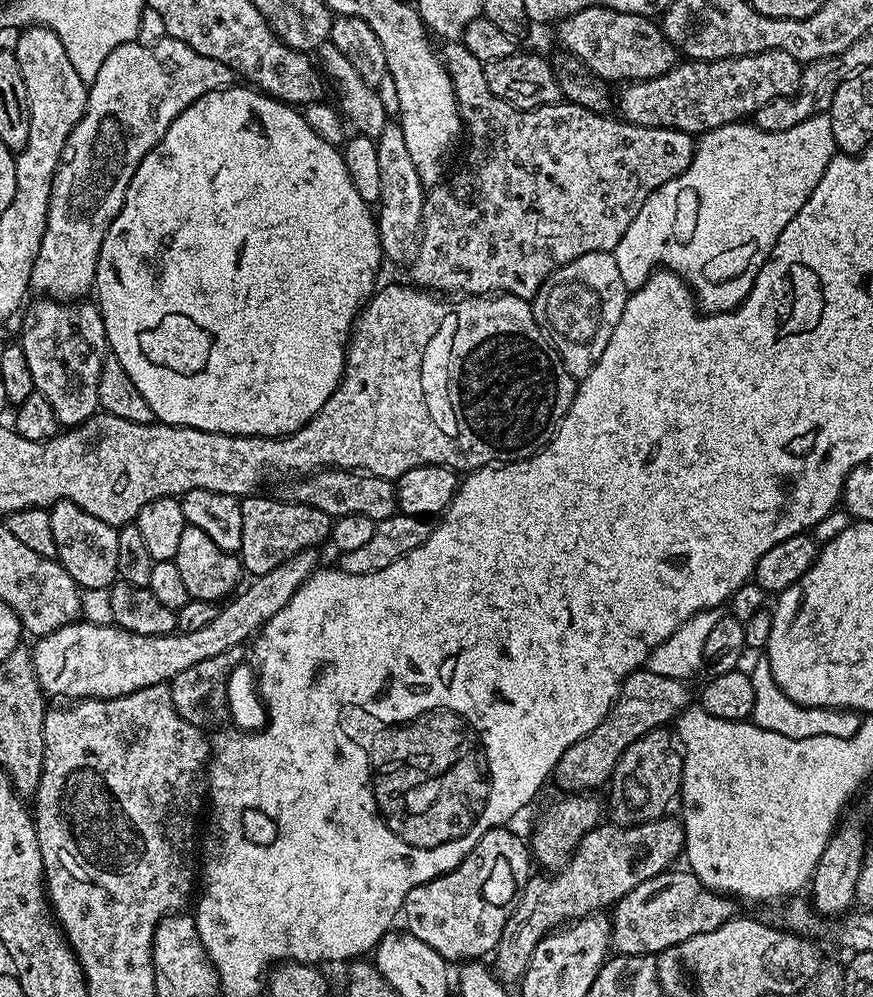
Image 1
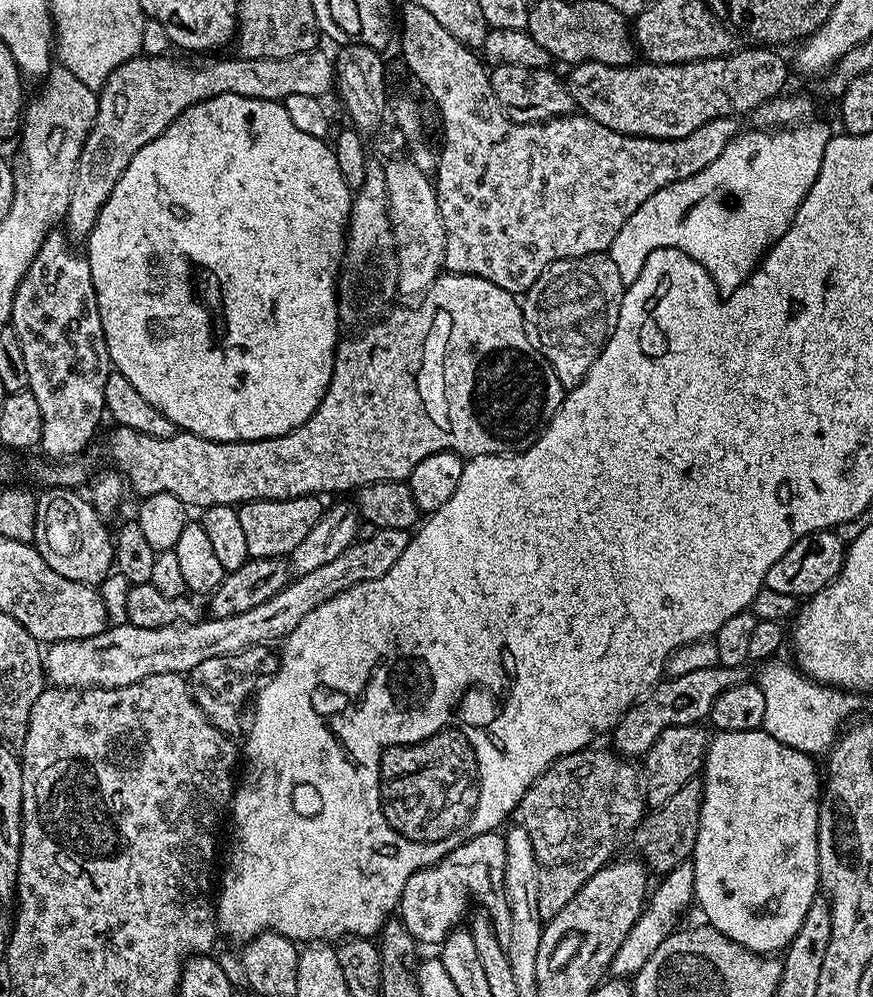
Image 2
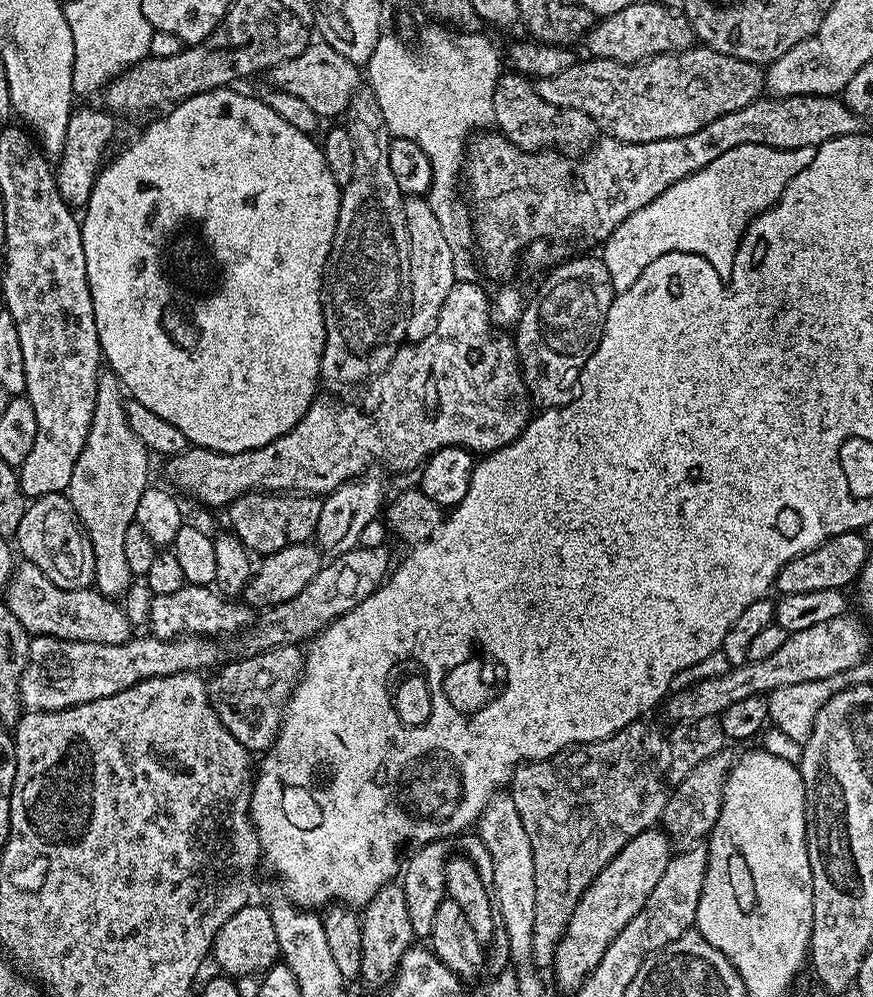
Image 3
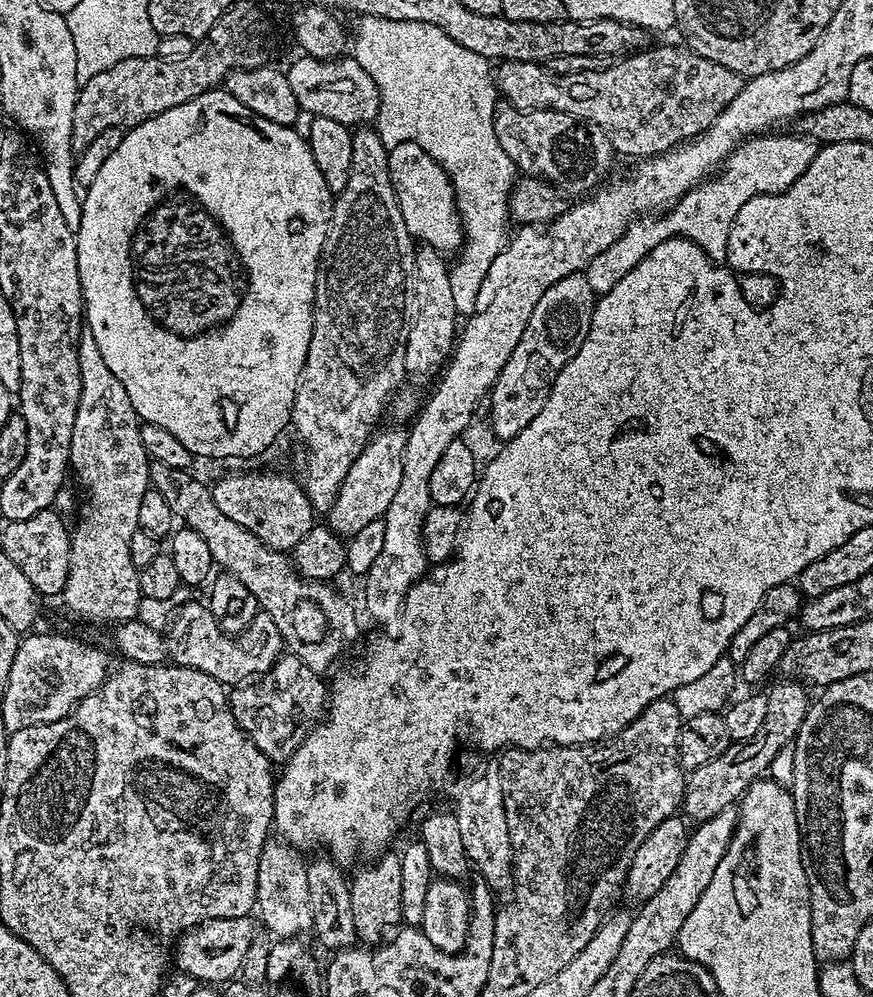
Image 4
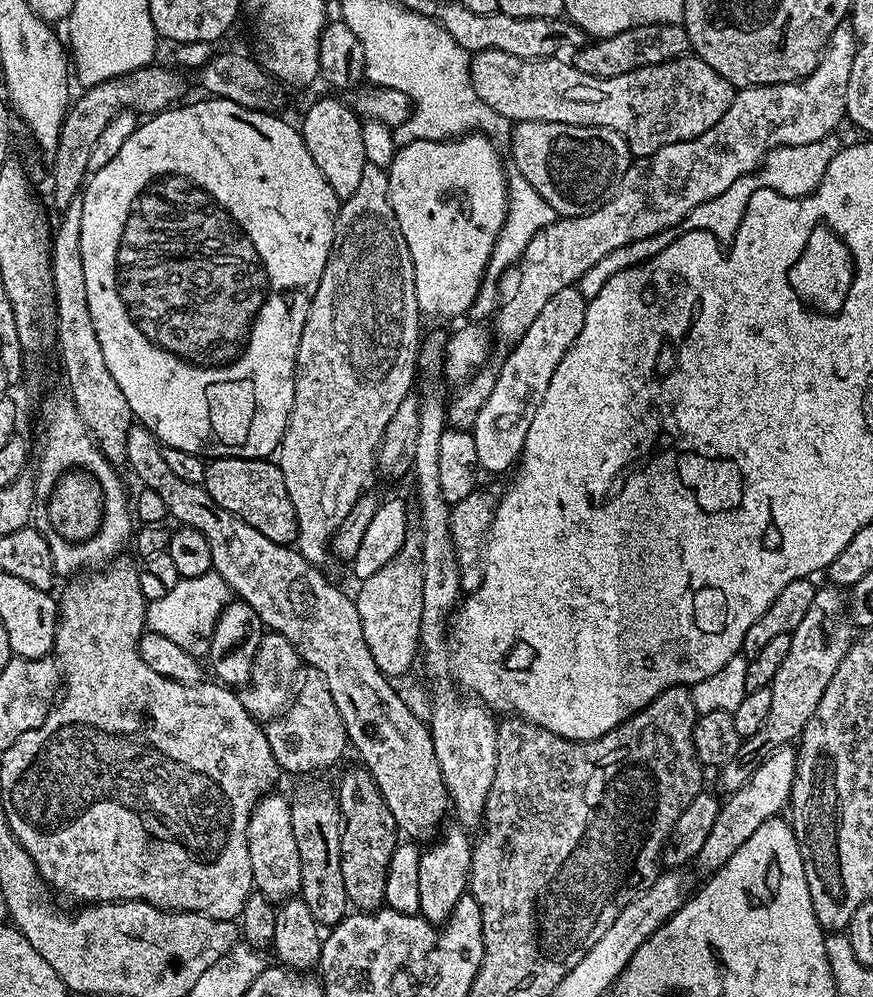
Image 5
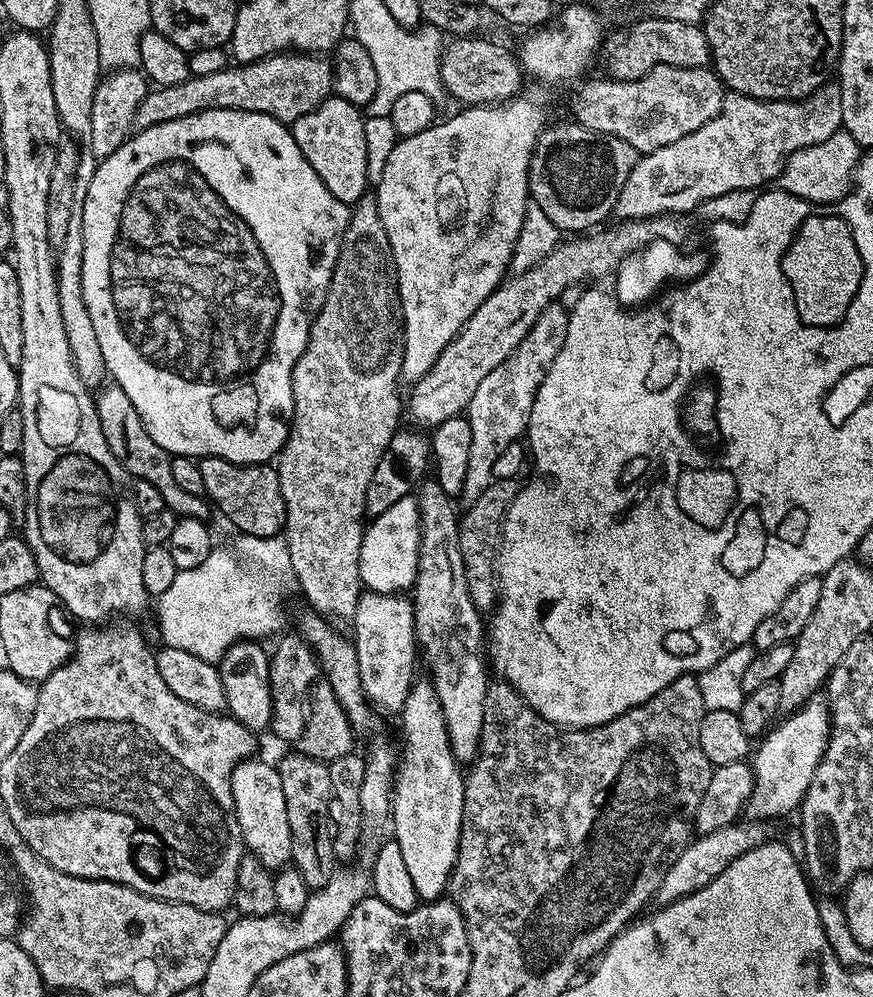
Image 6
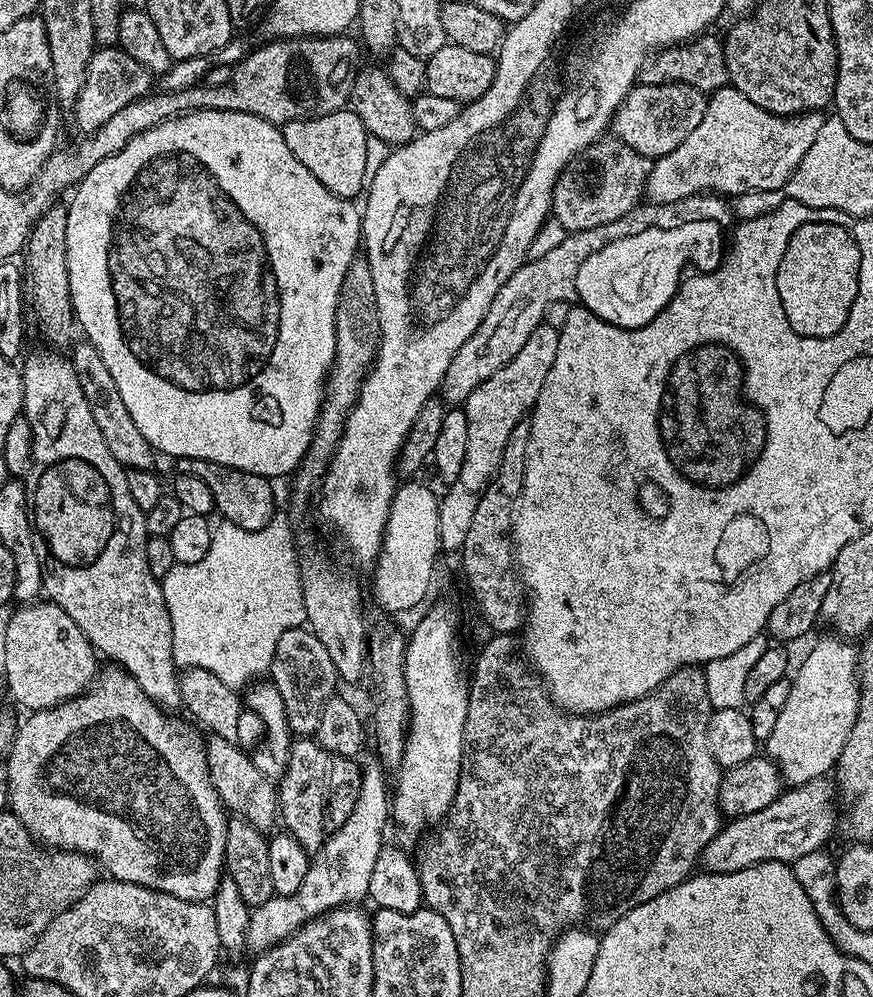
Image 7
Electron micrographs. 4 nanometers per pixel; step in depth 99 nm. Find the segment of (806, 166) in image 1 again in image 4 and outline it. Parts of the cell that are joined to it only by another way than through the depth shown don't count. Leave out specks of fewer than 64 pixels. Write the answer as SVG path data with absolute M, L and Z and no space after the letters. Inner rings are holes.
M761 134L745 140L729 154L715 175L703 180L697 188L691 188L673 208L657 216L649 214L633 220L614 246L602 250L602 254L588 264L586 275L592 289L597 294L614 290L614 286L622 282L622 278L630 274L630 270L634 270L634 266L638 266L650 250L654 250L654 246L672 236L694 242L714 262L727 261L730 256L728 239L734 218L738 218L738 210L742 210L742 206L746 206L746 202L755 196L784 192L820 152L821 145L810 136L776 135L780 134Z

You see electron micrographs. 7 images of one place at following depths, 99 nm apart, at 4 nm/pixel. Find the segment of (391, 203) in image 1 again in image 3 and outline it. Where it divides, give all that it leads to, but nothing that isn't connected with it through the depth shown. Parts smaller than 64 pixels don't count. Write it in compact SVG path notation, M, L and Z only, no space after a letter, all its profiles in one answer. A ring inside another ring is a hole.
M405 199L404 217L410 250L410 294L412 295L407 339L415 342L426 339L432 333L432 327L436 324L438 314L446 302L446 294L450 294L450 290L458 281L450 242L446 242L446 237L442 234L442 226L438 226L438 218L434 218L434 210L427 199Z

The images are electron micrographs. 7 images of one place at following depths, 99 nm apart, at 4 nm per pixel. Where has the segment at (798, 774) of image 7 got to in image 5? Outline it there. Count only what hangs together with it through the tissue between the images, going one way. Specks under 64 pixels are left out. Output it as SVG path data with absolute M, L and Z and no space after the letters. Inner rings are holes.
M792 746L774 750L762 761L758 770L754 770L751 778L721 803L718 818L714 818L714 826L710 826L710 834L696 855L694 867L698 871L711 874L719 870L723 864L730 862L734 850L738 850L738 846L742 846L742 842L746 842L746 838L762 826L762 822L779 817L783 813L780 811L789 807L792 783L796 777L796 754L797 749Z

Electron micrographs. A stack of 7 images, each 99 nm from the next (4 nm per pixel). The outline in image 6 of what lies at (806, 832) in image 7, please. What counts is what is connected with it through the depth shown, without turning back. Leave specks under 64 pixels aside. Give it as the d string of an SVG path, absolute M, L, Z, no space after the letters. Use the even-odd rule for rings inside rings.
M737 822L714 830L705 836L697 835L692 843L686 846L686 850L682 850L682 854L678 854L674 866L670 866L670 870L666 870L666 878L662 878L662 886L658 886L655 894L655 903L660 906L672 904L676 900L686 898L690 894L710 886L710 882L714 882L714 878L718 878L718 874L722 874L722 870L726 870L726 866L730 866L730 862L734 862L734 858L765 843L764 828L765 825L760 822Z

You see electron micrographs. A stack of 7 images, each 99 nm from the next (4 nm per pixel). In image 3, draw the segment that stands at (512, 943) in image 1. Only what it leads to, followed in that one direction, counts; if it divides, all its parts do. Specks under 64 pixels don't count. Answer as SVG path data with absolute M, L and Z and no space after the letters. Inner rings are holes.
M725 750L706 758L706 762L698 762L698 766L694 766L694 770L690 770L690 774L686 774L686 778L682 778L682 782L675 785L669 795L662 817L662 831L672 841L673 849L683 850L703 845L712 833L724 801L724 779L728 777L734 763L734 756L730 752Z

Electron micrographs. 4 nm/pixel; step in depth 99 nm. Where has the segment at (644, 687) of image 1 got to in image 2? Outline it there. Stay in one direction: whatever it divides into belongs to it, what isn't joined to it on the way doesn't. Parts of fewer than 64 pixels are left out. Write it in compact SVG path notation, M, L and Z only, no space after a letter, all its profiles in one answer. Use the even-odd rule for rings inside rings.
M716 664L708 669L682 674L681 677L661 679L643 700L637 700L632 709L616 723L610 733L613 744L611 747L625 758L643 757L644 753L650 750L650 746L654 746L662 730L687 724L699 725L707 721L710 706L714 706L718 694L722 694L722 690L730 690L730 686L745 683L744 674L744 668L723 668Z

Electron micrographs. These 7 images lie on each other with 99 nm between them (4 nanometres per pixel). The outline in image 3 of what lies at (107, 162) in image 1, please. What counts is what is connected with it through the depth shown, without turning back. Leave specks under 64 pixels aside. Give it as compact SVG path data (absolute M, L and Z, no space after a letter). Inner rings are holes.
M312 42L306 50L302 50L302 54L298 54L298 58L290 58L271 68L270 84L273 89L285 91L286 94L297 97L299 101L306 102L319 118L325 116L340 118L348 111L348 103L361 87L362 76L356 72L359 72L357 65L342 58L338 50L323 42Z

